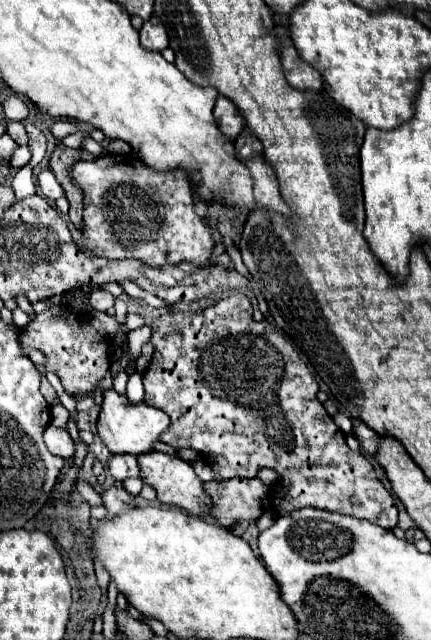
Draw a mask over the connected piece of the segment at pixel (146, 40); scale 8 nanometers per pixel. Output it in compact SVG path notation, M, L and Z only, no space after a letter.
M151 18L151 20L143 22L143 28L139 30L139 34L141 34L141 46L147 48L147 50L161 52L169 46L167 30L157 18Z

